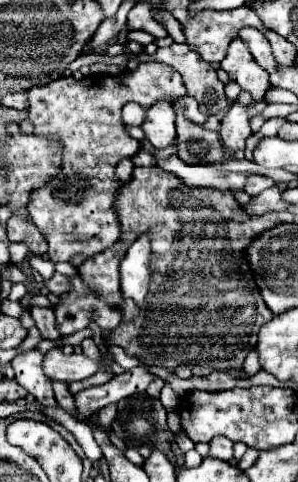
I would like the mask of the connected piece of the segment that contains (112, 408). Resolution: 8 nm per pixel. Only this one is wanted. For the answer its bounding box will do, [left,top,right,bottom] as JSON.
[96,405,116,429]

